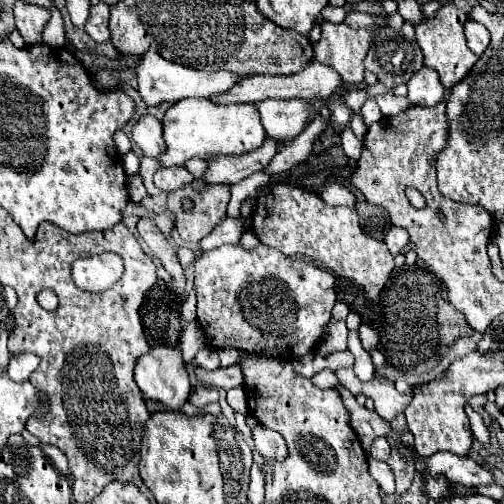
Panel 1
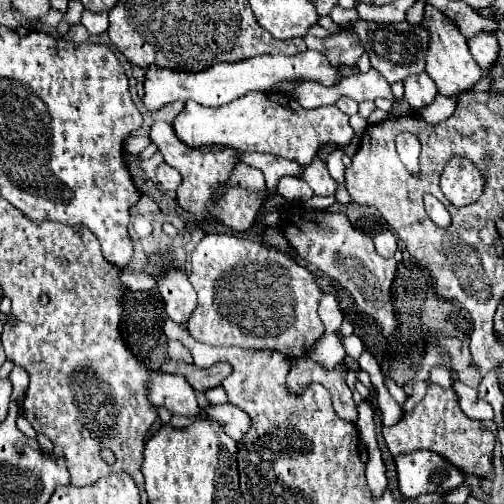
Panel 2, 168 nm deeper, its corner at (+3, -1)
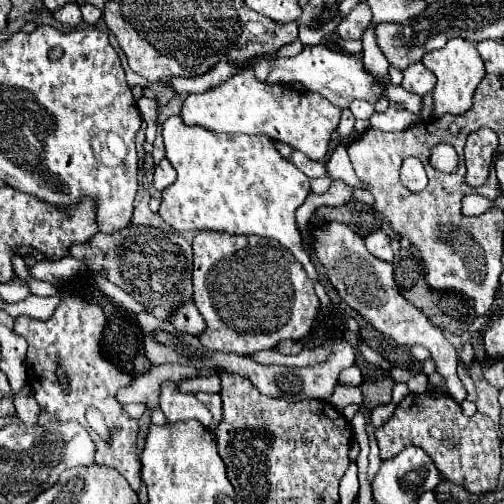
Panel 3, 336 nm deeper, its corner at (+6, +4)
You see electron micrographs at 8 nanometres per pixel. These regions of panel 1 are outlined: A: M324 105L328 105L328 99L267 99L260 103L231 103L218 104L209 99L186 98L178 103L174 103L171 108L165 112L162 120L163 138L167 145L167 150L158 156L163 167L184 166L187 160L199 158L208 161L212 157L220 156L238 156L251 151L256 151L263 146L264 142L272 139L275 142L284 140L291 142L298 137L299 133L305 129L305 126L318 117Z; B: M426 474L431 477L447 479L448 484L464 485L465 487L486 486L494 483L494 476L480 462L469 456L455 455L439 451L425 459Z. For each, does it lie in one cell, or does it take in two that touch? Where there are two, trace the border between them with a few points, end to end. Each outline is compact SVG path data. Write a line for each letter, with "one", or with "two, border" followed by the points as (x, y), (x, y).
A: two, border (257, 104), (256, 108), (260, 123), (269, 138)
B: one

